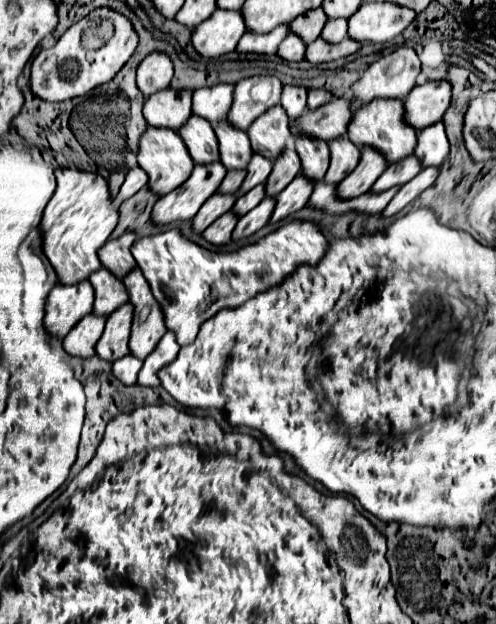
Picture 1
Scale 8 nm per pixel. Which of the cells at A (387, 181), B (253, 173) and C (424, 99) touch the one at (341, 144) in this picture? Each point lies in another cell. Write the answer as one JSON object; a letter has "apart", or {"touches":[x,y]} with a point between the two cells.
{"A":"apart","B":"apart","C":"apart"}

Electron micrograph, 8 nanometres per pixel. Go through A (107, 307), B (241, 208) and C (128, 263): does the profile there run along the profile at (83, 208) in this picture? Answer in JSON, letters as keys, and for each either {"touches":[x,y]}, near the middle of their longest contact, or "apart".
{"A":{"touches":[94,271]},"B":"apart","C":{"touches":[98,252]}}

